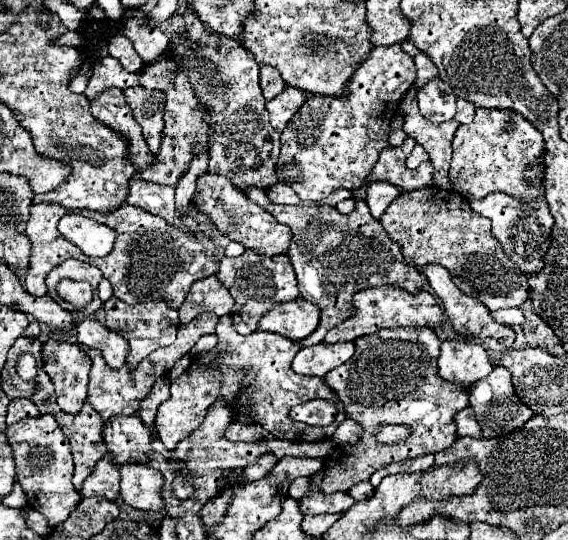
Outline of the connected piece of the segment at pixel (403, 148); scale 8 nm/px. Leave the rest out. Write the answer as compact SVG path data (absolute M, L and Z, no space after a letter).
M406 137L404 143L398 147L382 149L372 173L368 175L366 185L370 181L392 181L394 185L402 187L402 191L412 191L412 189L433 185L434 169L429 161L414 170L406 167L406 157L414 149L414 145L416 145L416 139Z

